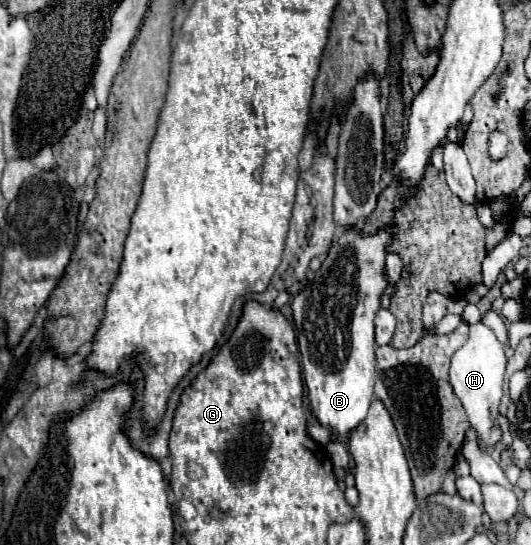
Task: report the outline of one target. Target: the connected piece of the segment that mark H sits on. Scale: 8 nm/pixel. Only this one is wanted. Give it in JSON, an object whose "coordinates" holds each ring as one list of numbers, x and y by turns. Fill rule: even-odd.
{"coordinates":[[482,323,468,325,470,337,468,341,454,353,452,365,450,365,450,383,454,387,454,393,462,401,470,427,476,431,480,451,490,453,496,443,502,439,502,429,496,425,498,407,502,399,502,383,504,383,504,369,506,369,506,355,504,345,496,339,492,329,488,329]]}

